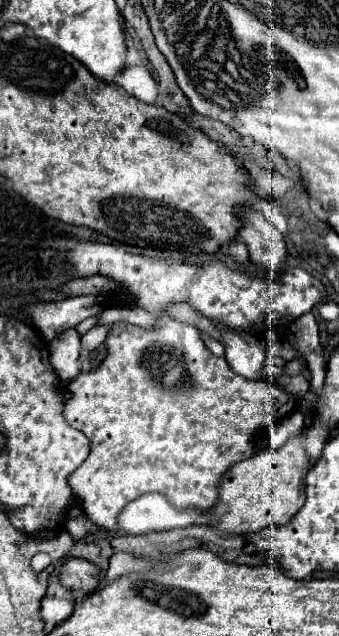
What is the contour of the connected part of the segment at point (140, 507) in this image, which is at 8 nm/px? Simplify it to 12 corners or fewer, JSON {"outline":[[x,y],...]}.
{"outline":[[162,494],[128,502],[118,528],[128,534],[198,524],[198,510],[176,510]]}

